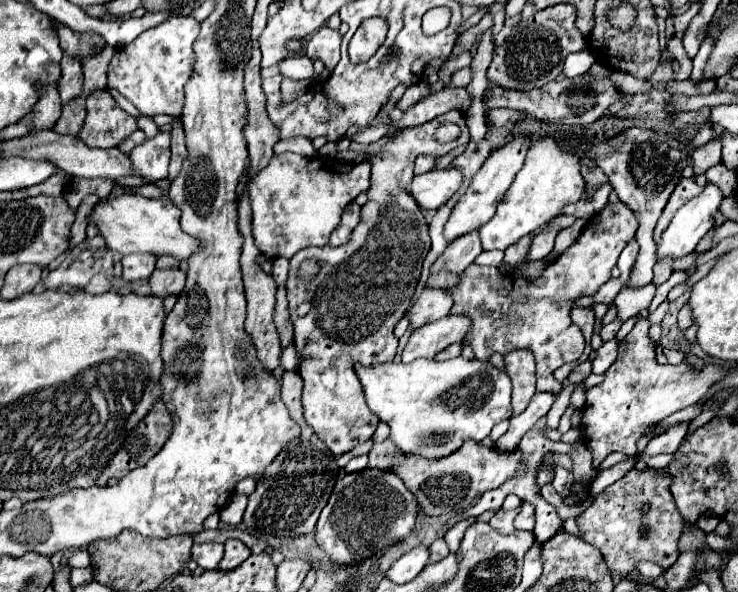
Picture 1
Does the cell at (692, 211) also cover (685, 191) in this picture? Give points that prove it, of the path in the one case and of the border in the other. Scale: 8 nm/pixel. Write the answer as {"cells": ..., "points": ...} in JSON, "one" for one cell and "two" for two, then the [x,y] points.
{"cells":"two","points":[[658,245],[661,243],[662,235],[668,228],[674,215],[682,208],[682,205],[700,195],[704,191],[704,185]]}

